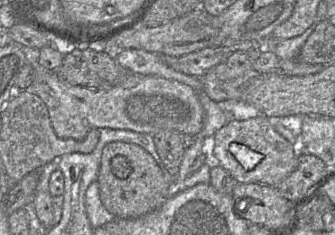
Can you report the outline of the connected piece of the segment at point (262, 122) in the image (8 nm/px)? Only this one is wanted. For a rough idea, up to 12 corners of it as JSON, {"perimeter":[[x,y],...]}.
{"perimeter":[[268,117],[231,120],[212,152],[237,182],[276,187],[293,144]]}

